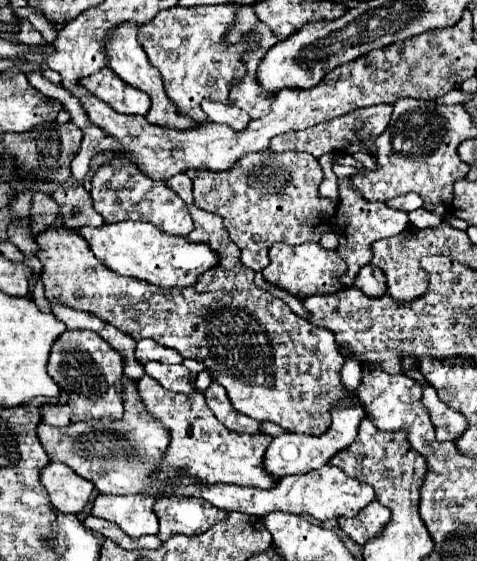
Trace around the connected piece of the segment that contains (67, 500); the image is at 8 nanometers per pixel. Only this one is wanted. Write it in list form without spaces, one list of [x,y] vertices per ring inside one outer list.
[[[47,464],[41,470],[41,484],[47,488],[51,504],[63,514],[79,514],[93,492],[93,482],[81,478],[65,464]]]

